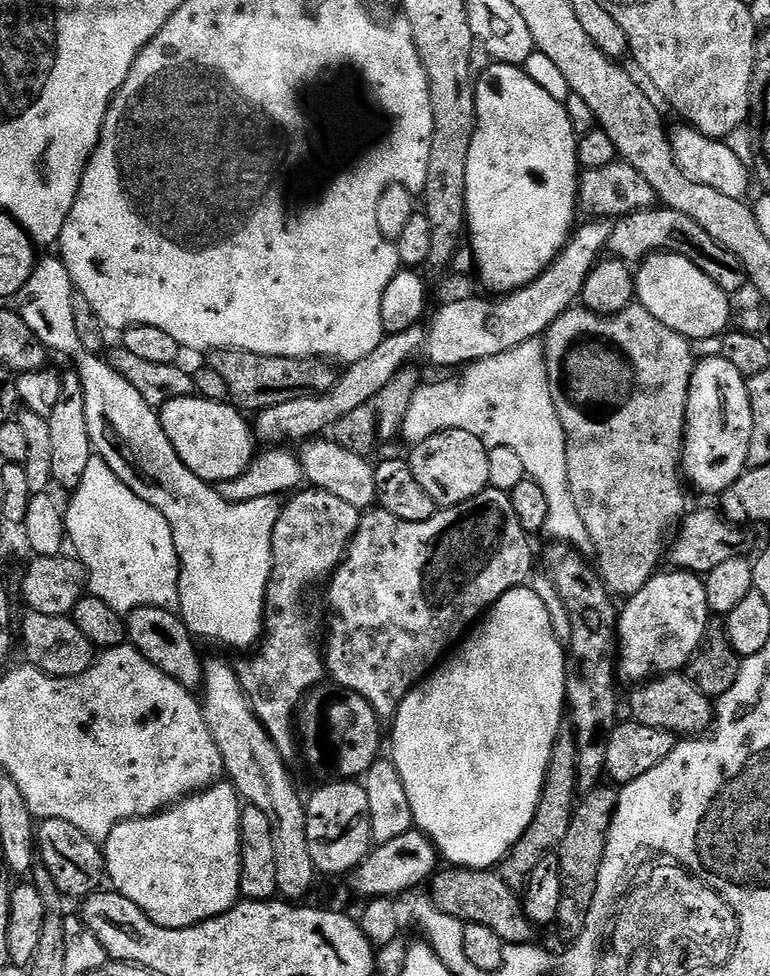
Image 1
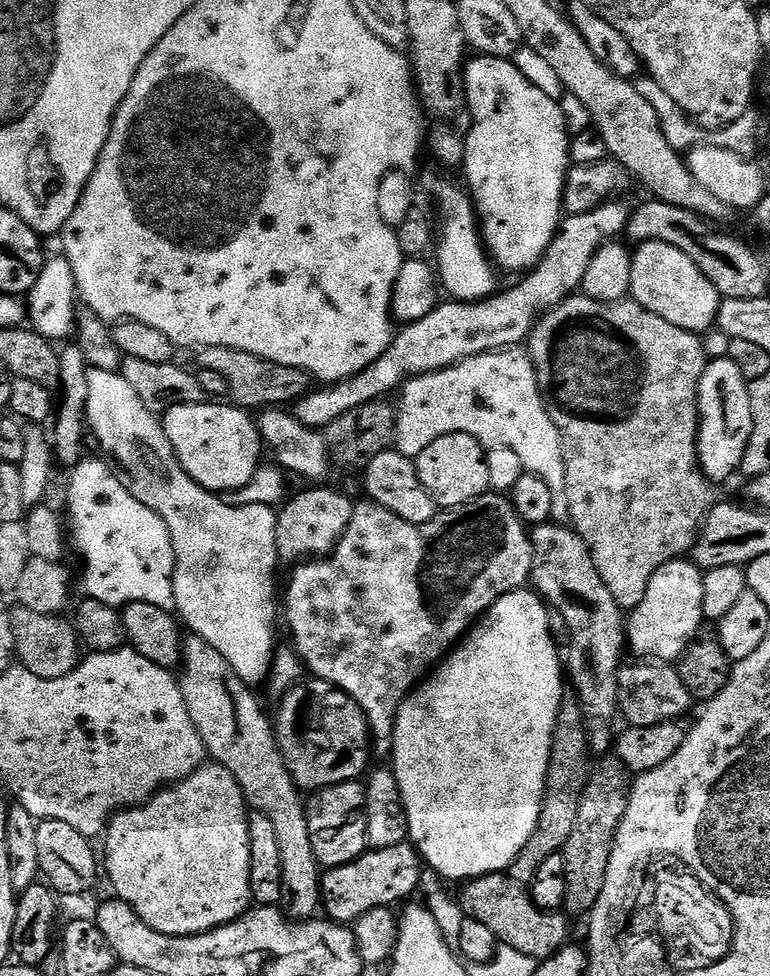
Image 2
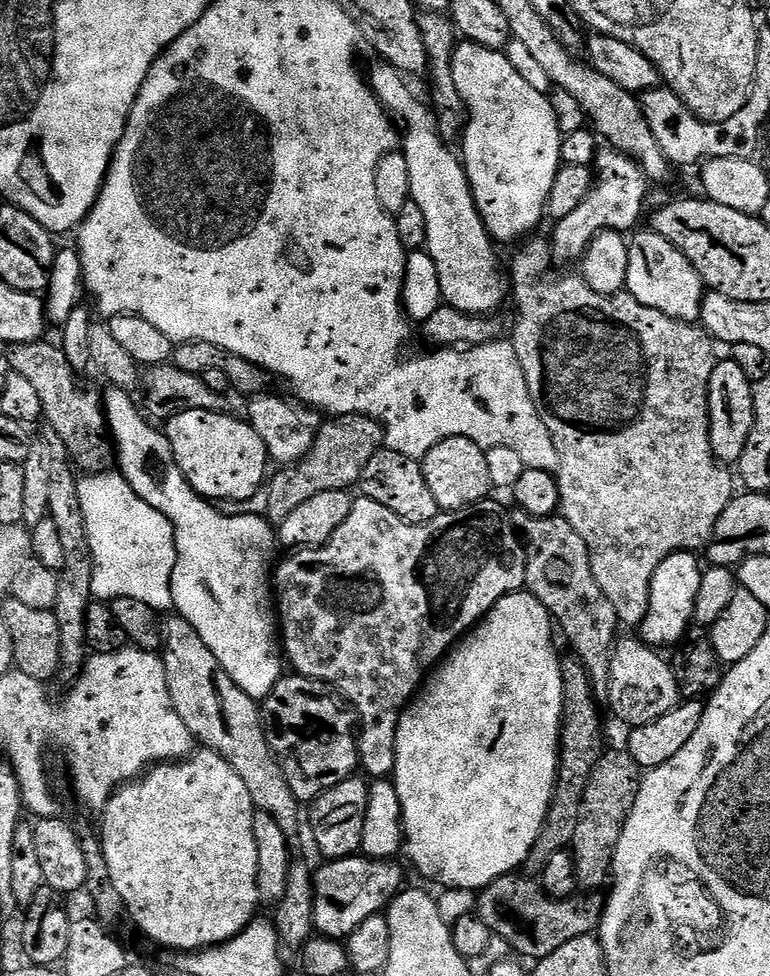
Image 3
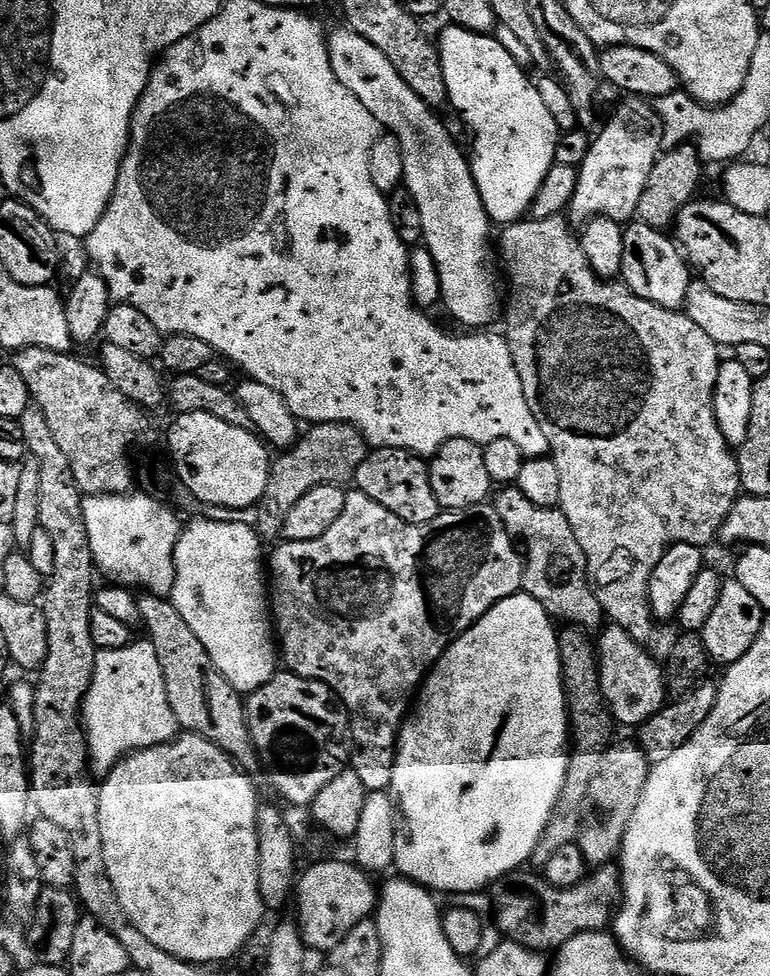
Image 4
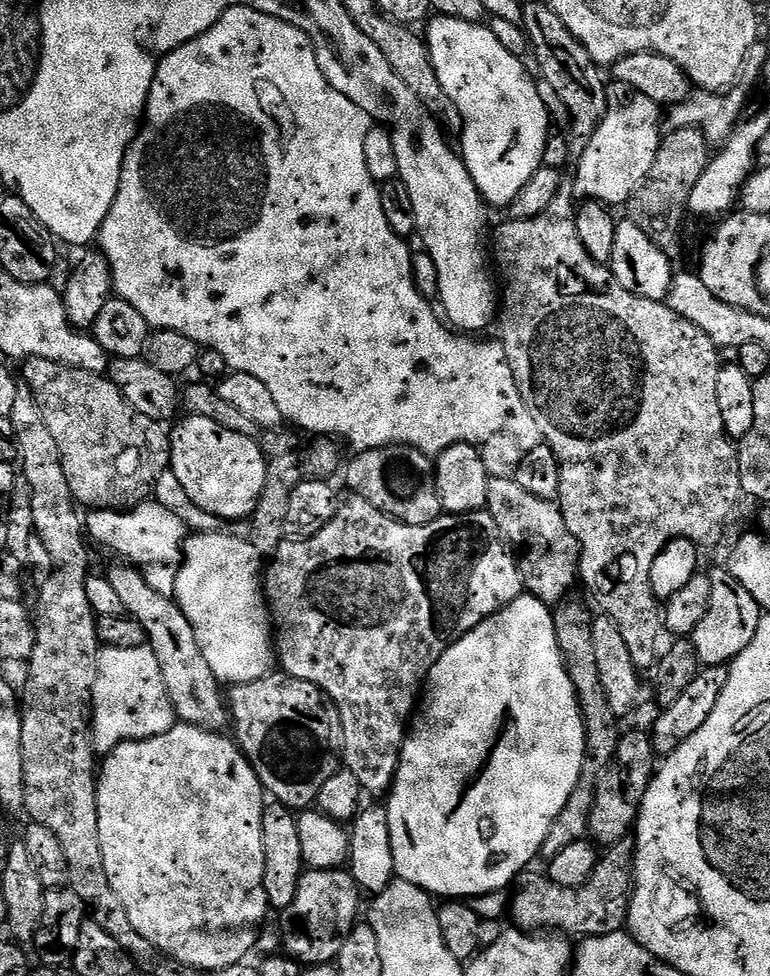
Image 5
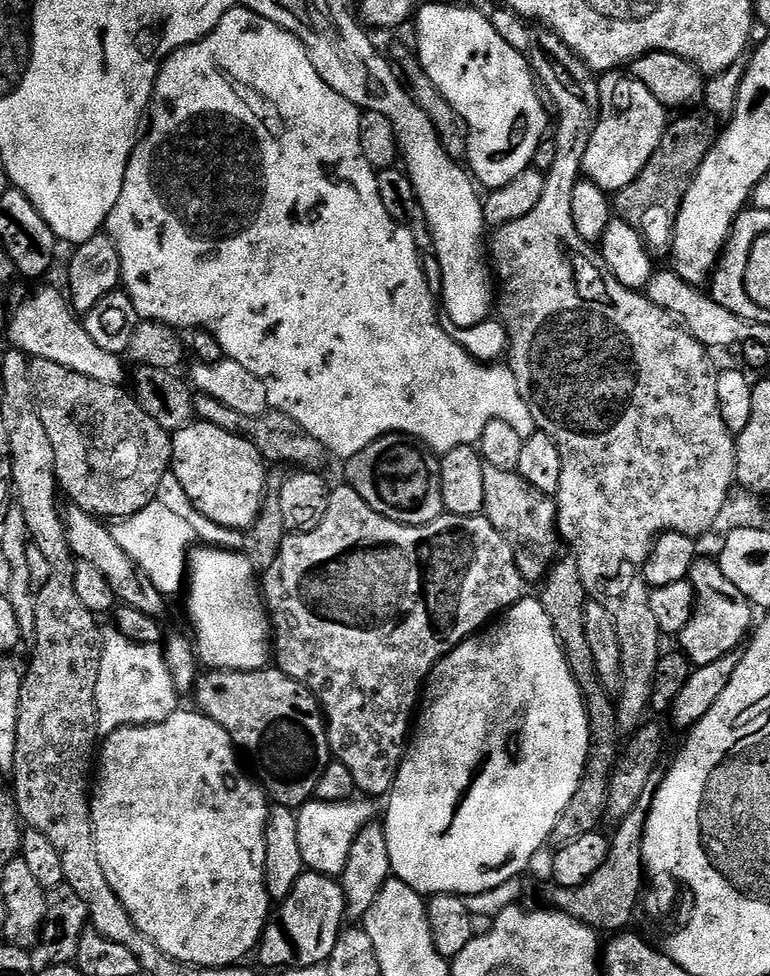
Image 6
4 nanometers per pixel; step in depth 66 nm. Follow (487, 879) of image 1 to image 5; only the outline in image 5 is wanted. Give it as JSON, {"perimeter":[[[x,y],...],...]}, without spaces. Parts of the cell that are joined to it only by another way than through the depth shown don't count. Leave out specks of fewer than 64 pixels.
{"perimeter":[[[631,835],[622,838],[616,844],[607,845],[599,857],[594,874],[582,886],[558,886],[546,874],[540,876],[533,870],[525,870],[516,877],[512,892],[512,920],[517,929],[533,934],[567,934],[569,937],[587,938],[589,936],[605,936],[625,931],[628,922],[628,911],[632,901],[632,886],[637,858],[636,842]]]}

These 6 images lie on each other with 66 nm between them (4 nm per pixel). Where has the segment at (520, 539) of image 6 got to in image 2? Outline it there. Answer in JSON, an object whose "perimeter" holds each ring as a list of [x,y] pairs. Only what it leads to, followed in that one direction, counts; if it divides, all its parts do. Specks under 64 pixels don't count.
{"perimeter":[[[549,522],[546,524],[535,525],[531,529],[530,535],[532,537],[532,578],[530,581],[531,587],[535,589],[537,593],[546,601],[547,607],[554,610],[555,615],[561,616],[566,622],[568,627],[567,639],[572,640],[572,645],[568,648],[568,656],[566,652],[566,672],[570,677],[571,689],[576,693],[576,700],[579,701],[582,706],[582,716],[586,722],[586,734],[588,735],[588,746],[593,753],[597,752],[597,757],[603,758],[613,751],[614,748],[614,731],[612,727],[615,726],[616,720],[618,724],[618,713],[620,710],[620,703],[618,702],[618,674],[622,667],[622,661],[626,656],[626,612],[618,606],[618,602],[614,602],[614,594],[610,594],[610,590],[606,590],[606,582],[602,582],[602,578],[598,574],[598,570],[594,566],[594,558],[592,557],[592,551],[586,546],[586,542],[583,540],[576,529],[571,526],[565,526],[560,522]]]}

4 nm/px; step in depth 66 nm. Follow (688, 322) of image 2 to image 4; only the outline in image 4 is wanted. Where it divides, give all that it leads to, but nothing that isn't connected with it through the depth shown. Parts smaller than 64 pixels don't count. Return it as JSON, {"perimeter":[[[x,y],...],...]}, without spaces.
{"perimeter":[[[639,222],[629,223],[625,227],[620,276],[622,283],[638,294],[638,298],[646,298],[658,306],[673,310],[683,309],[687,305],[688,291],[694,283],[693,269],[677,241],[671,235]]]}

